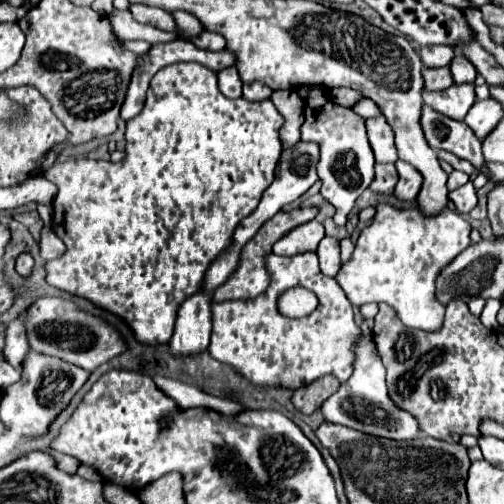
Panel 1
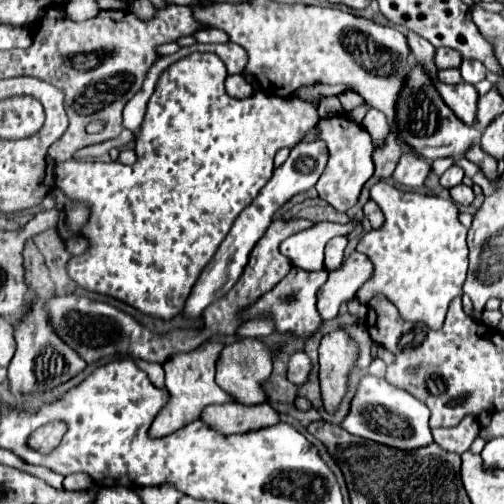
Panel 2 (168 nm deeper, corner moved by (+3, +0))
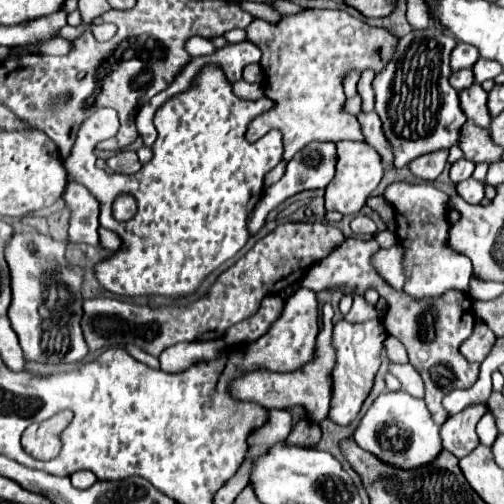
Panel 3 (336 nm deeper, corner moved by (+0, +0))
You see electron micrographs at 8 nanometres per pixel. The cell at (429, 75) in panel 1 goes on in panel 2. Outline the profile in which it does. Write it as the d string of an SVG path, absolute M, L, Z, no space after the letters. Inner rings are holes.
M448 68L448 70L440 70L438 72L438 78L440 82L444 84L458 84L462 78L460 78L460 70L458 68Z

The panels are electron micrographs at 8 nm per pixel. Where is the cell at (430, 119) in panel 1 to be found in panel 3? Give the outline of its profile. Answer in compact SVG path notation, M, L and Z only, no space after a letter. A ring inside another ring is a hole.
M433 28L411 30L399 38L391 62L373 80L375 112L393 148L395 168L403 168L427 152L451 148L459 140L459 130L467 118L459 106L459 92L449 84L449 56L455 46L457 38Z

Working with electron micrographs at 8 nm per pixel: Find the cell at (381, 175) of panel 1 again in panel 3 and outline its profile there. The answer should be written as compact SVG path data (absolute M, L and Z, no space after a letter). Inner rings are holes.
M361 112L357 118L361 122L361 128L363 128L363 134L367 138L367 144L373 146L379 152L383 166L389 168L391 166L391 148L387 146L387 138L383 138L379 116L375 112Z

